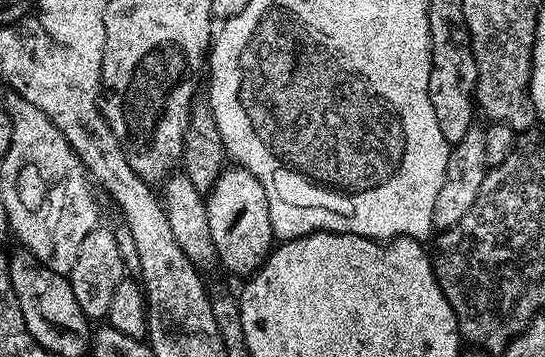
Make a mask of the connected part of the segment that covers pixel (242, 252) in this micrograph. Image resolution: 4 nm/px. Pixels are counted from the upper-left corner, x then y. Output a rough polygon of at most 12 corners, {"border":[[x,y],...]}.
{"border":[[225,167],[205,197],[211,243],[248,279],[275,248],[263,183]]}

